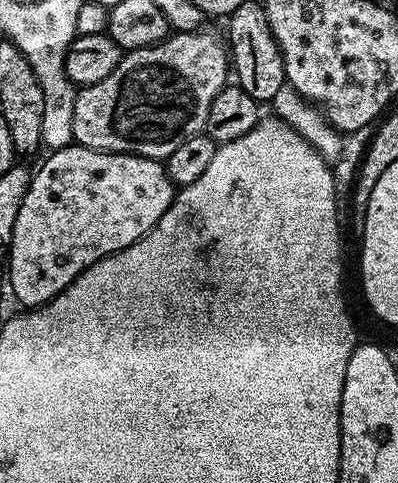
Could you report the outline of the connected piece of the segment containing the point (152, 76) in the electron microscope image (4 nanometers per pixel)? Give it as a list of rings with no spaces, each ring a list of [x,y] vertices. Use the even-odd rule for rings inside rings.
[[[176,31],[165,37],[163,41],[159,41],[156,45],[151,45],[149,49],[133,49],[125,52],[121,56],[118,67],[114,67],[114,71],[110,71],[110,75],[106,75],[106,79],[102,79],[93,85],[83,86],[77,92],[76,102],[74,103],[73,142],[78,145],[85,145],[91,149],[100,149],[103,153],[133,153],[139,157],[167,159],[174,151],[178,151],[178,147],[182,147],[182,143],[186,143],[186,139],[190,139],[195,133],[203,133],[206,115],[210,115],[210,103],[214,103],[214,95],[218,95],[218,91],[224,89],[230,77],[230,57],[226,52],[225,46],[223,44],[220,46],[210,34],[204,32],[181,33]]]

